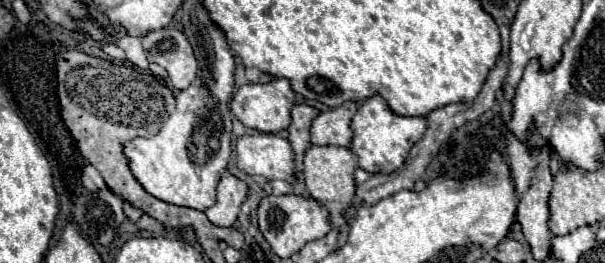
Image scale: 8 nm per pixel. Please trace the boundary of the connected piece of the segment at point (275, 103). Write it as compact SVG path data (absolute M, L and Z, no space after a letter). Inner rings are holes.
M277 78L269 84L245 84L245 86L241 86L233 96L231 110L237 116L237 120L243 122L247 128L277 134L279 130L289 128L291 108L295 106L295 102L297 102L297 98L295 98L295 92L291 88L291 82L287 78Z

